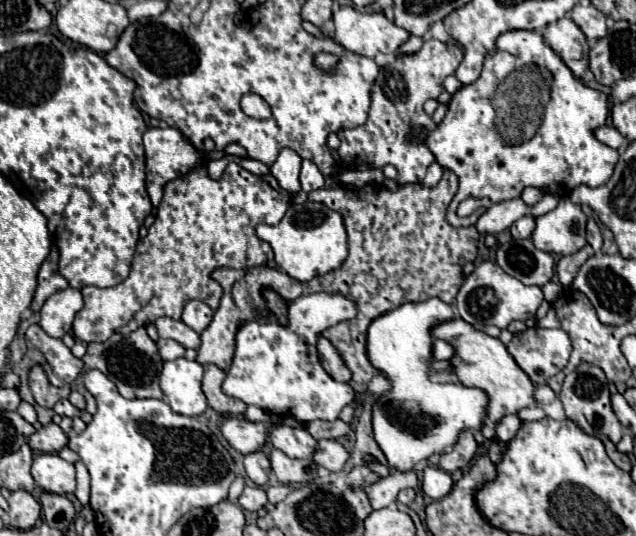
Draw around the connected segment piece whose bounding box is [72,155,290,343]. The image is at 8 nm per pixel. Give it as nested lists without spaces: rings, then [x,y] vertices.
[[[206,155],[204,161],[196,169],[192,169],[192,173],[188,173],[188,177],[166,183],[162,201],[158,205],[156,221],[148,229],[148,235],[140,239],[136,245],[130,275],[116,287],[108,287],[108,289],[84,287],[82,289],[84,309],[74,319],[74,325],[72,325],[74,337],[78,337],[84,343],[106,341],[116,331],[126,329],[128,323],[152,303],[154,303],[154,321],[158,317],[180,319],[182,307],[190,299],[200,299],[216,311],[222,297],[222,285],[218,285],[218,281],[212,277],[216,269],[220,267],[250,269],[250,267],[266,265],[274,259],[272,247],[266,241],[258,239],[254,229],[258,223],[266,223],[266,225],[280,223],[286,209],[290,207],[290,195],[278,185],[278,181],[272,175],[254,175],[242,169],[234,161],[228,163],[220,179],[212,179],[206,169],[208,163],[210,163],[210,157]]]

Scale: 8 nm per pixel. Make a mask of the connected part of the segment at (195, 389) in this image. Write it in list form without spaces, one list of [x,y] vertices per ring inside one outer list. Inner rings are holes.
[[[186,357],[164,363],[160,373],[160,387],[176,413],[194,417],[206,411],[208,403],[204,391],[200,389],[202,375],[204,367],[198,361],[188,361]]]

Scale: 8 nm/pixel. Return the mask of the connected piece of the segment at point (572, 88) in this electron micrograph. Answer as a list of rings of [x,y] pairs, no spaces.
[[[508,31],[508,33],[502,33],[502,35],[496,39],[496,47],[494,47],[485,58],[482,75],[480,75],[474,83],[460,87],[460,89],[452,95],[450,109],[448,109],[444,121],[442,121],[432,133],[428,133],[426,139],[424,139],[424,145],[434,153],[436,161],[438,161],[442,167],[448,167],[450,171],[454,171],[454,173],[458,175],[458,179],[460,179],[460,189],[458,189],[458,193],[454,195],[454,199],[452,199],[452,203],[450,203],[450,207],[448,207],[448,215],[446,215],[448,223],[454,225],[454,227],[464,227],[464,225],[474,225],[474,223],[476,223],[476,219],[478,219],[486,209],[478,209],[476,213],[472,213],[472,215],[468,215],[468,217],[458,217],[458,213],[456,213],[458,203],[464,201],[464,199],[470,199],[470,197],[476,197],[476,199],[488,197],[490,201],[498,203],[498,201],[506,201],[506,199],[516,199],[516,197],[520,197],[522,189],[528,187],[528,185],[534,185],[534,187],[538,187],[538,189],[550,193],[550,195],[556,195],[556,197],[566,197],[574,187],[578,187],[578,185],[582,185],[582,183],[584,183],[584,185],[590,185],[590,187],[600,187],[600,185],[604,185],[604,183],[612,177],[614,165],[616,165],[616,161],[618,161],[618,151],[616,151],[616,149],[610,149],[610,147],[604,145],[604,143],[600,143],[600,141],[594,137],[592,131],[594,131],[596,127],[604,125],[606,119],[608,119],[608,95],[602,93],[602,91],[590,89],[590,87],[586,87],[580,79],[576,79],[574,73],[572,73],[572,71],[566,67],[566,63],[560,59],[560,55],[554,53],[552,47],[544,41],[542,33],[536,33],[536,31]]]

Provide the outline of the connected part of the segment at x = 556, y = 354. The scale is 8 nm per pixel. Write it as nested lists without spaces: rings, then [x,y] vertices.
[[[536,325],[528,327],[522,333],[516,333],[506,347],[534,385],[546,385],[552,375],[560,373],[568,365],[568,359],[572,355],[572,339],[568,337],[568,333],[564,333],[564,329],[542,329]]]

